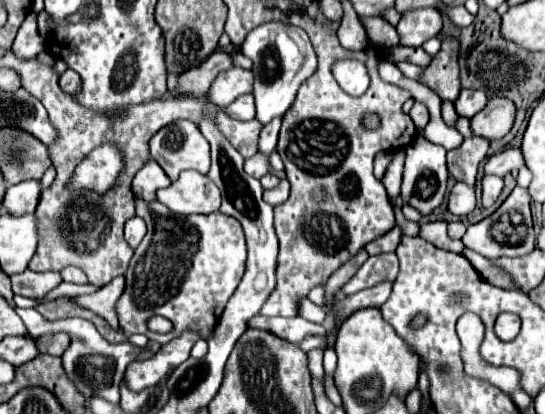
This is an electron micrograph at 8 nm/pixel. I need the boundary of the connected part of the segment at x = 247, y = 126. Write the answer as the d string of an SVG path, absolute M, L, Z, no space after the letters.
M219 108L217 110L217 126L227 136L227 140L243 154L243 158L251 158L257 152L257 138L263 128L259 122L233 120Z

